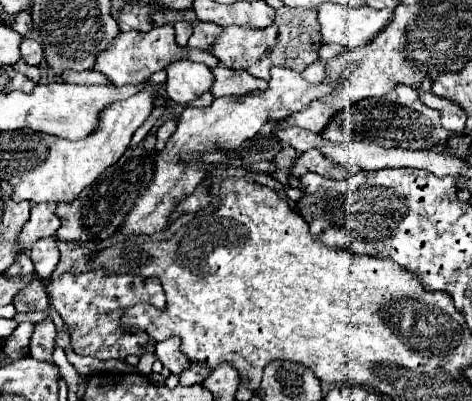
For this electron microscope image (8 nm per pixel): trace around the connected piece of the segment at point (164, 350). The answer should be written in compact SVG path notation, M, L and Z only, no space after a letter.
M178 338L158 342L154 354L172 374L180 374L190 366L190 360L186 360L186 356L182 356L182 352L180 352L180 340Z

